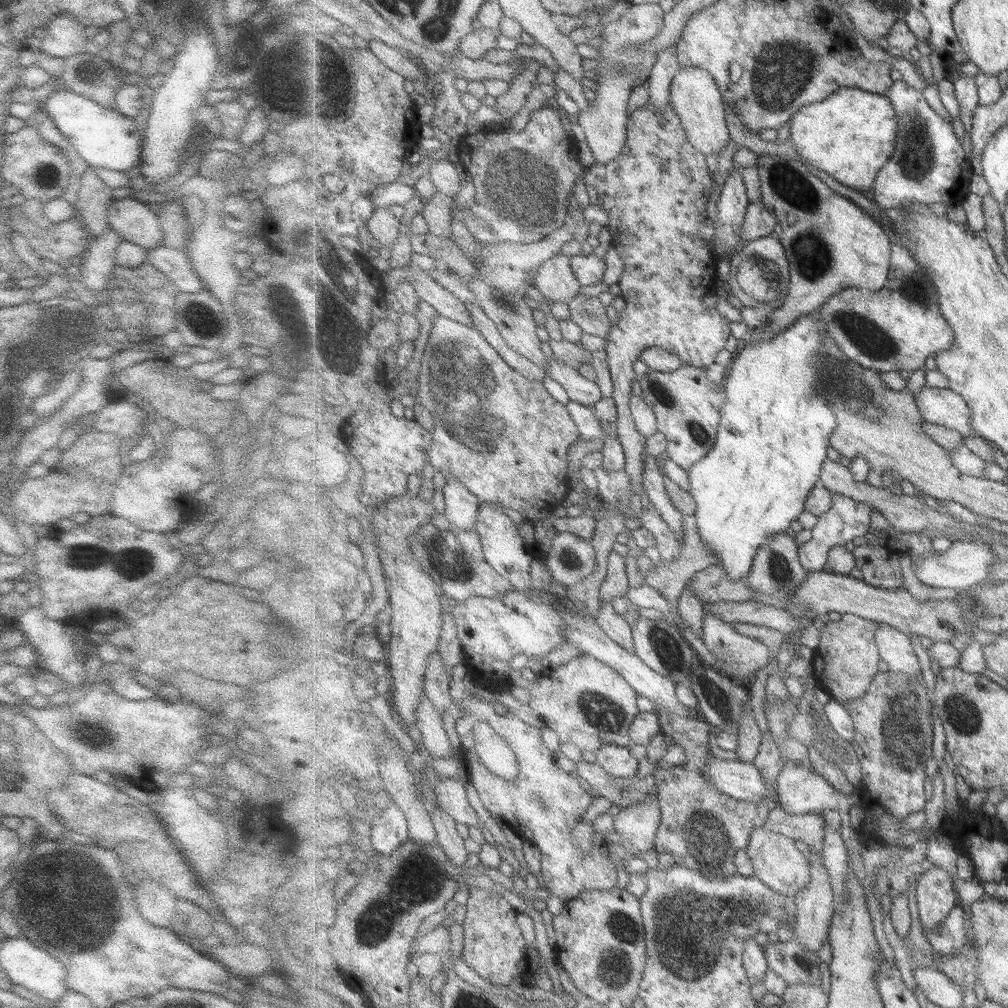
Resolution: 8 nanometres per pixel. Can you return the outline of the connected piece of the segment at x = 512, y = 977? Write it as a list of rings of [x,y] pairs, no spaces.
[[[471,887],[469,892],[470,898],[466,904],[466,918],[462,925],[464,951],[461,959],[475,970],[481,978],[499,988],[503,989],[513,982],[524,982],[520,964],[525,958],[525,944],[528,942],[522,933],[521,927],[517,926],[517,910],[498,891]]]

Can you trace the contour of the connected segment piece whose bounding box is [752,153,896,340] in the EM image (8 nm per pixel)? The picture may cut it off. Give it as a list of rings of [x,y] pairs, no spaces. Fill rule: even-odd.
[[[767,153],[758,156],[756,167],[762,184],[762,202],[778,220],[774,235],[784,244],[790,262],[791,284],[785,302],[770,314],[768,323],[762,329],[754,332],[754,340],[775,338],[793,326],[802,316],[819,311],[830,296],[846,288],[878,291],[886,286],[890,279],[892,246],[896,240],[883,230],[883,226],[875,217],[850,198],[827,186],[805,163],[793,159],[791,155]]]

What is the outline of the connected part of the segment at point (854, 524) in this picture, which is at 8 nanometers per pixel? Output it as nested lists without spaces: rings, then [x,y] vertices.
[[[833,494],[834,503],[831,510],[819,517],[815,528],[812,528],[812,537],[808,542],[799,546],[800,564],[805,570],[821,572],[827,566],[827,560],[831,550],[837,546],[845,546],[847,542],[852,542],[859,536],[867,537],[870,532],[871,519],[876,510],[874,506],[857,502],[839,494]]]

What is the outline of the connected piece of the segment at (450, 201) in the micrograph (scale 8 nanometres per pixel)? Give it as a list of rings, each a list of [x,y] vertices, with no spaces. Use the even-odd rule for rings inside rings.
[[[439,192],[432,196],[432,199],[423,207],[421,214],[428,224],[431,233],[441,237],[453,238],[452,231],[452,209],[455,204],[454,197]]]

